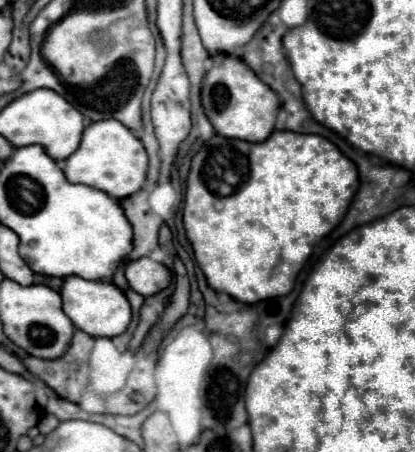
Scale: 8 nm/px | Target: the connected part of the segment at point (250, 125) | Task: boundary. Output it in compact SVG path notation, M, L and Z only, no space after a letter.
M227 54L213 56L213 68L207 72L201 86L201 102L215 132L223 138L239 138L247 142L263 142L275 128L279 98L263 84L243 60Z

